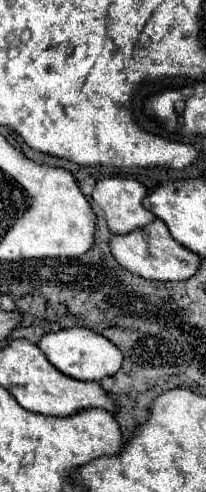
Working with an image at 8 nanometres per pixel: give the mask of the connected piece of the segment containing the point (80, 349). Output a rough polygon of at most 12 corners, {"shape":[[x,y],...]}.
{"shape":[[84,327],[46,333],[38,347],[58,371],[100,381],[120,369],[114,343]]}

